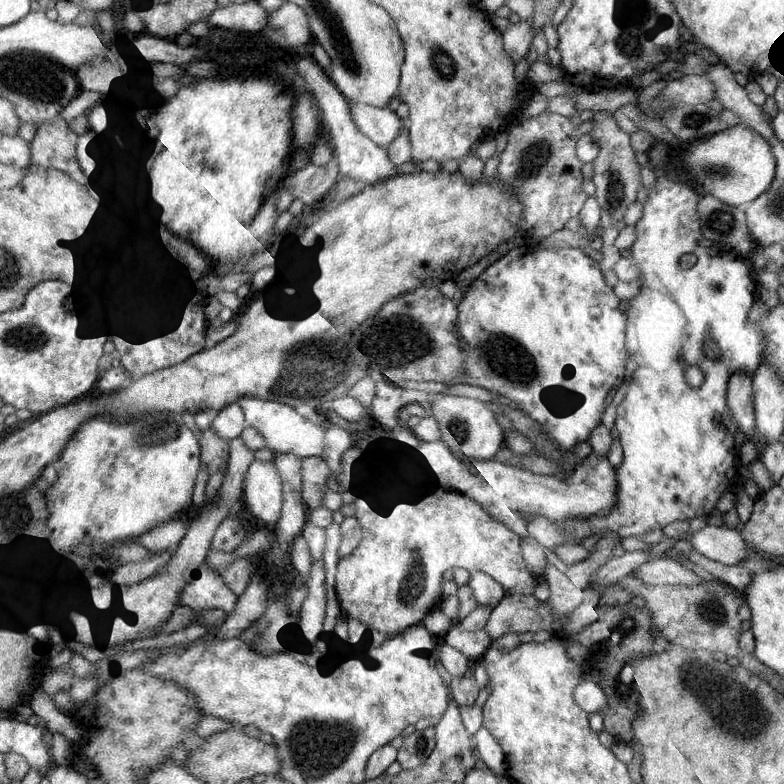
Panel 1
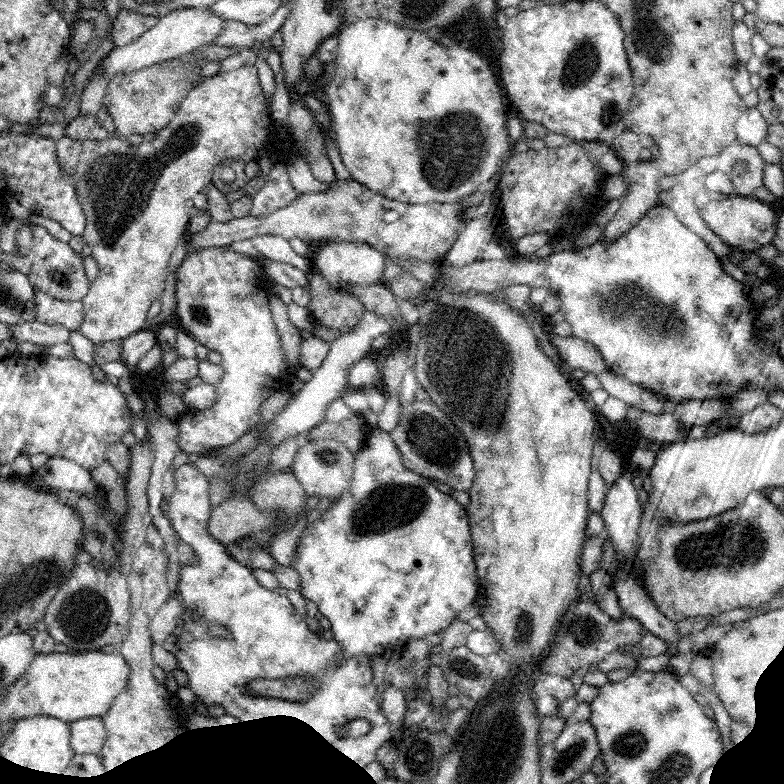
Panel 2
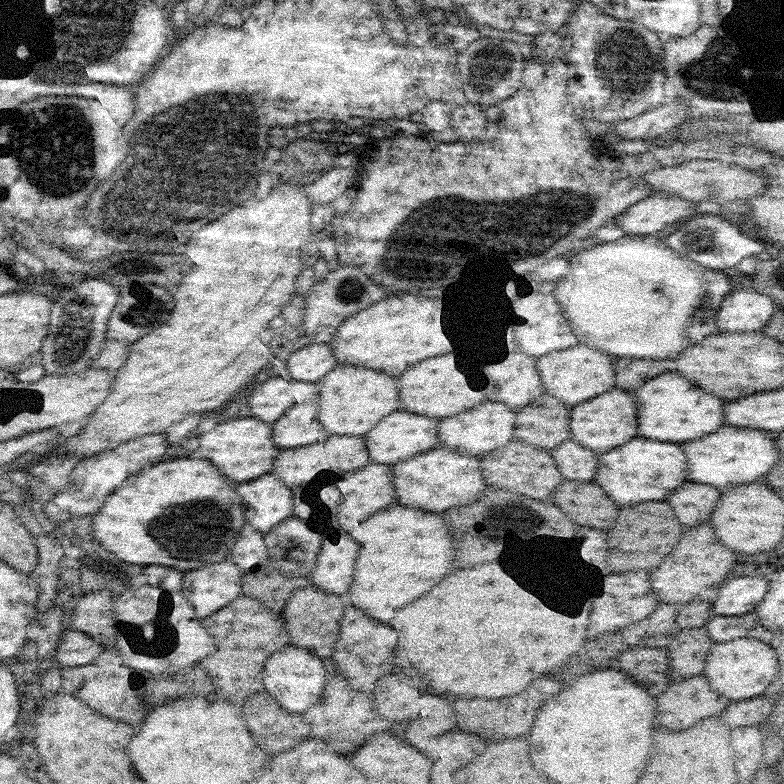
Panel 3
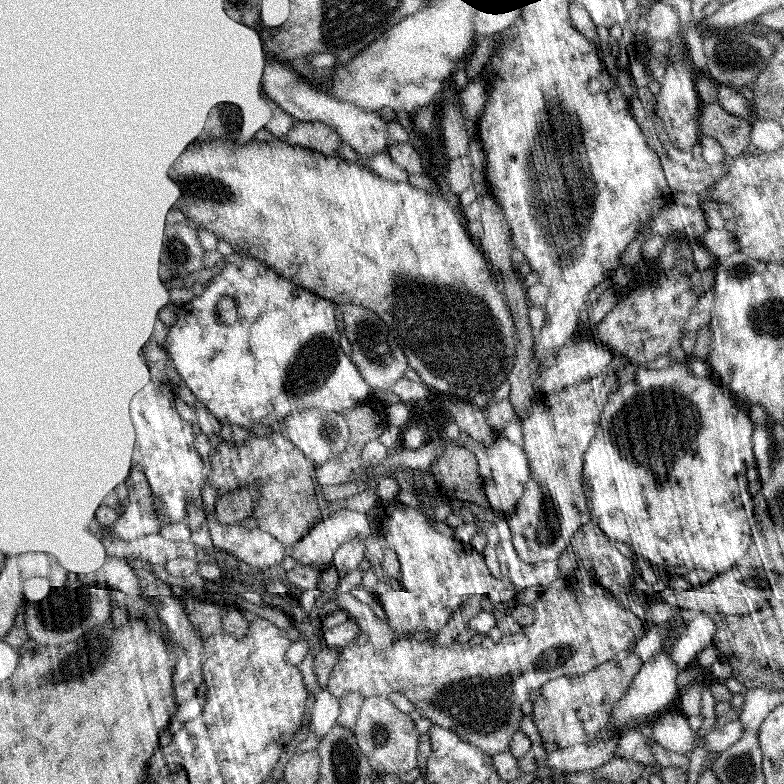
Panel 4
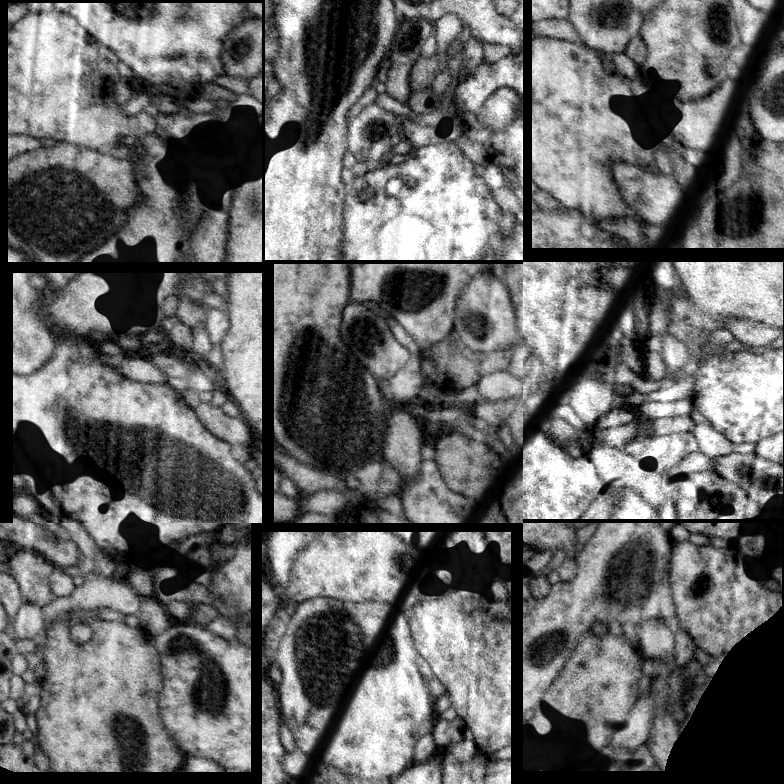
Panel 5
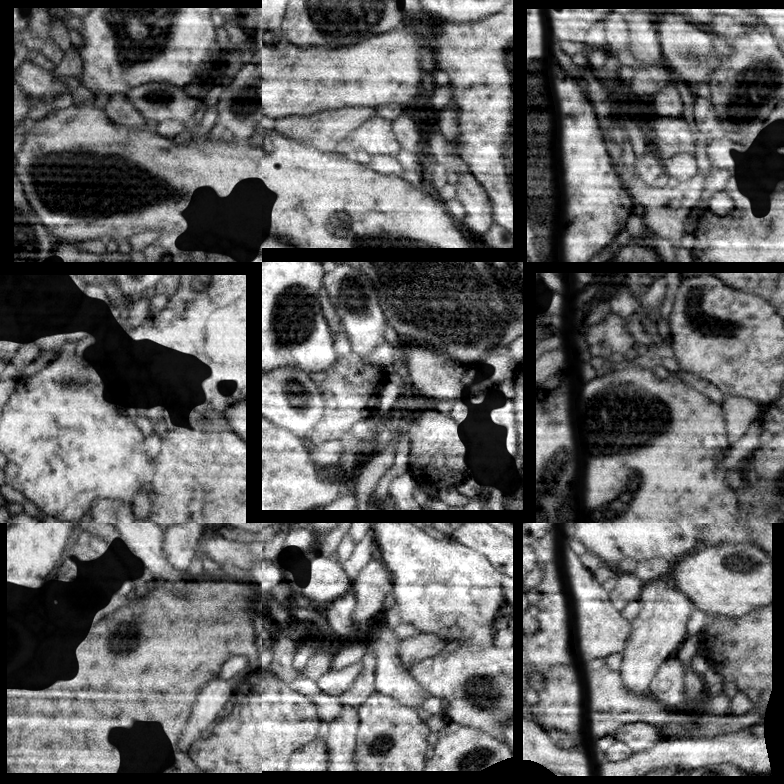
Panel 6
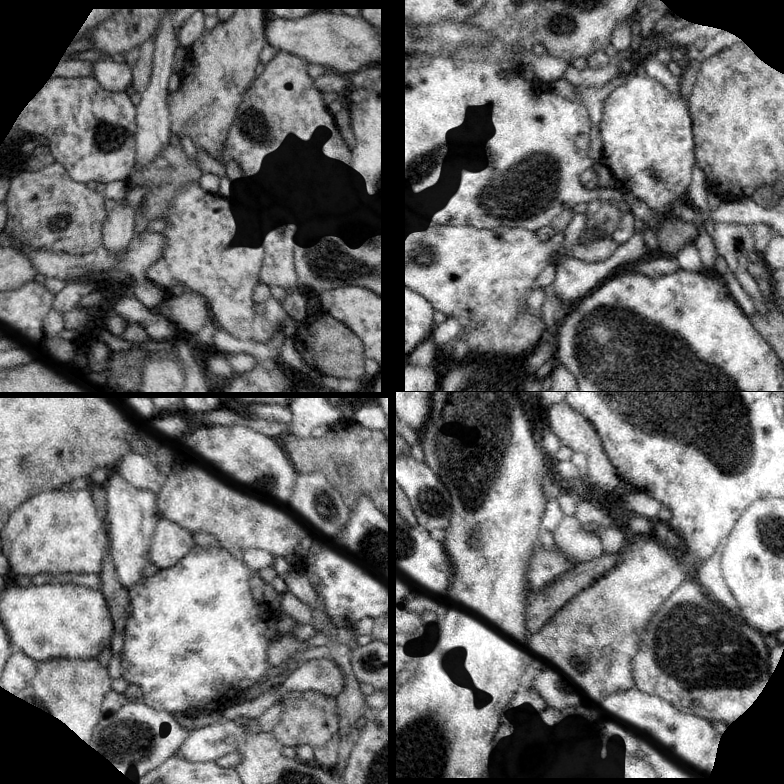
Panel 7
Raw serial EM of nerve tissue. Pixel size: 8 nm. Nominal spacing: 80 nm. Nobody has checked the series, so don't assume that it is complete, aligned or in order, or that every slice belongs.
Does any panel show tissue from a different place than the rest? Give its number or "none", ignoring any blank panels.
3

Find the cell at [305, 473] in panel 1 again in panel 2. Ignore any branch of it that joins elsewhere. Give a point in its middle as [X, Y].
[339, 311]

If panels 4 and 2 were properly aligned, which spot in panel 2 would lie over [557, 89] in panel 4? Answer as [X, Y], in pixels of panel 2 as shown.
[718, 346]

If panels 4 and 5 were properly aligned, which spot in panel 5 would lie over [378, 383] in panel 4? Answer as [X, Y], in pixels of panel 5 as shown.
[408, 363]

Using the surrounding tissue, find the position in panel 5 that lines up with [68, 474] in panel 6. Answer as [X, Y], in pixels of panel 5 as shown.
[600, 127]

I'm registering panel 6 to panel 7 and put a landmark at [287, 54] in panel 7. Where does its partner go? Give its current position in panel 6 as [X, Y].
[623, 647]

